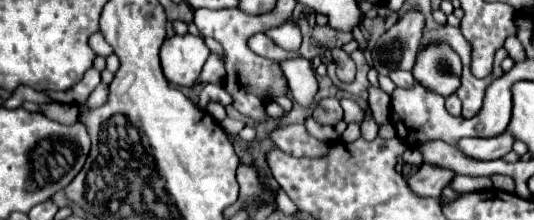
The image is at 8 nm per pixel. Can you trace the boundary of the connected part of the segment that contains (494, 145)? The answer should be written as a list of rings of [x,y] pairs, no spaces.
[[[504,132],[494,138],[462,138],[456,146],[460,152],[468,154],[468,158],[480,158],[480,160],[498,160],[504,154],[512,150],[514,138]]]

